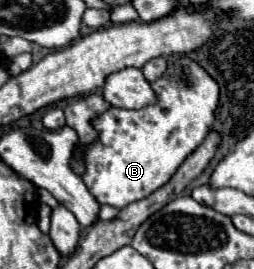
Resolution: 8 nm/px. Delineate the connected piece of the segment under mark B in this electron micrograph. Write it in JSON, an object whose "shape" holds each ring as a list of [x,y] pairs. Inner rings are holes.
{"shape":[[[189,56],[169,62],[167,72],[151,82],[151,88],[157,96],[155,104],[147,104],[139,110],[107,108],[93,118],[97,138],[73,148],[73,154],[81,154],[85,164],[81,178],[99,204],[121,210],[167,184],[213,126],[219,104],[219,84]]]}

